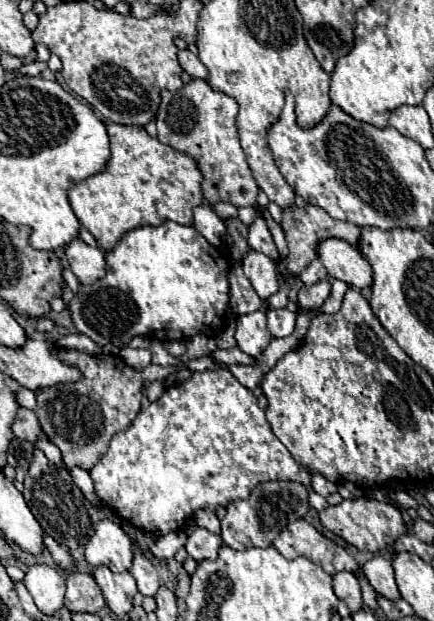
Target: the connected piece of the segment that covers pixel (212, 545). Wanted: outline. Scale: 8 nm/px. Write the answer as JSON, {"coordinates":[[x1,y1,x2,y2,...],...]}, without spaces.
{"coordinates":[[197,527,197,529,189,535,185,549,187,549,189,557,193,557,197,563,203,561,203,559,213,561,213,559,217,559,217,551,219,551,221,543,223,543,223,541,221,541,219,535,213,535,213,533,205,531,203,527]]}

